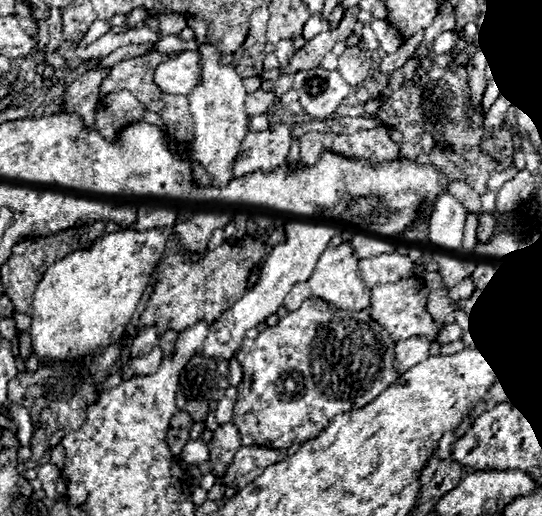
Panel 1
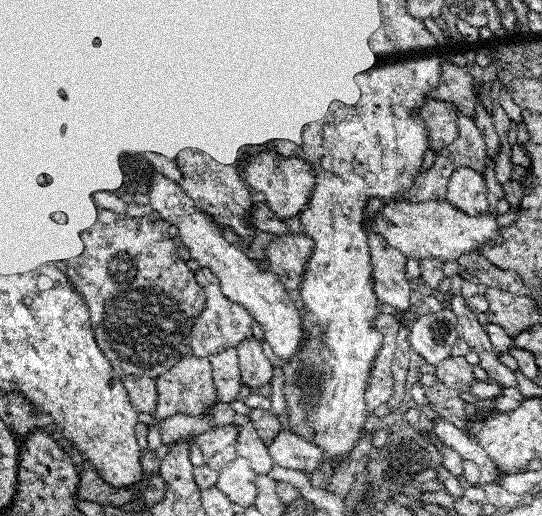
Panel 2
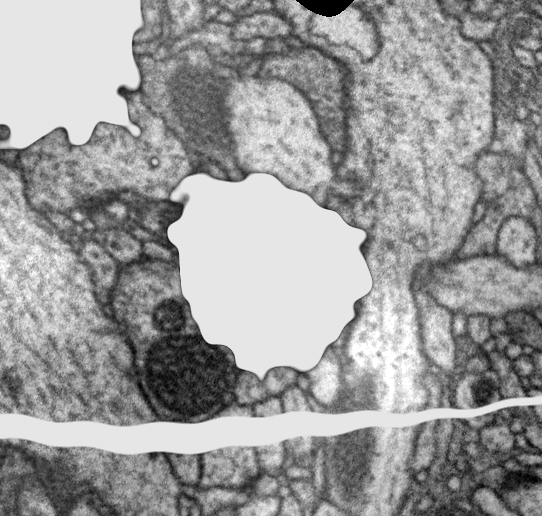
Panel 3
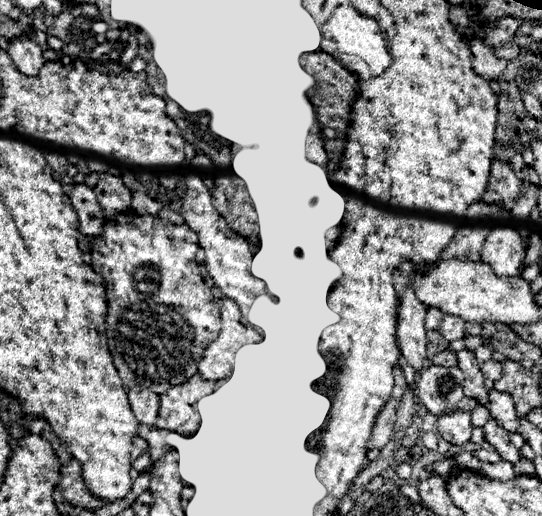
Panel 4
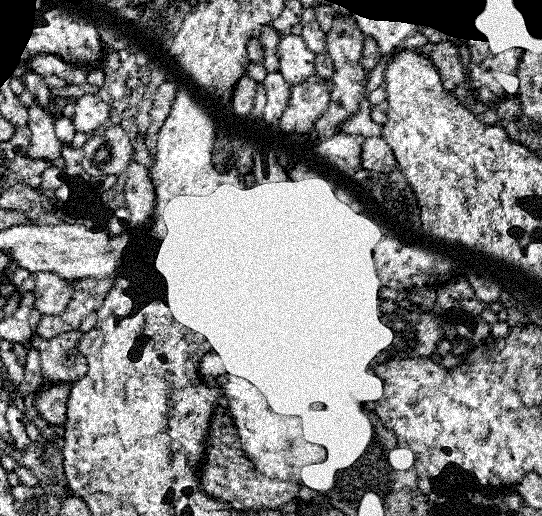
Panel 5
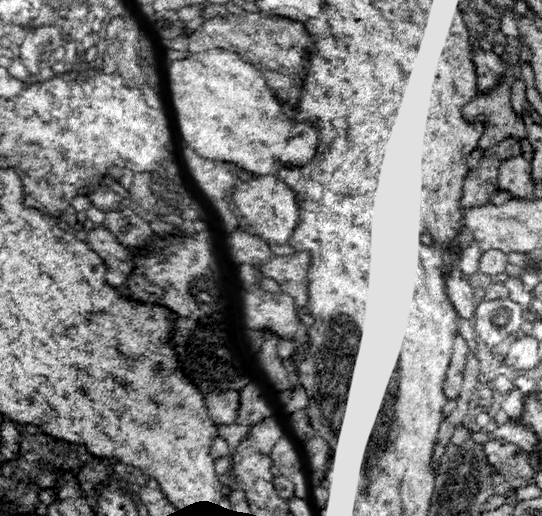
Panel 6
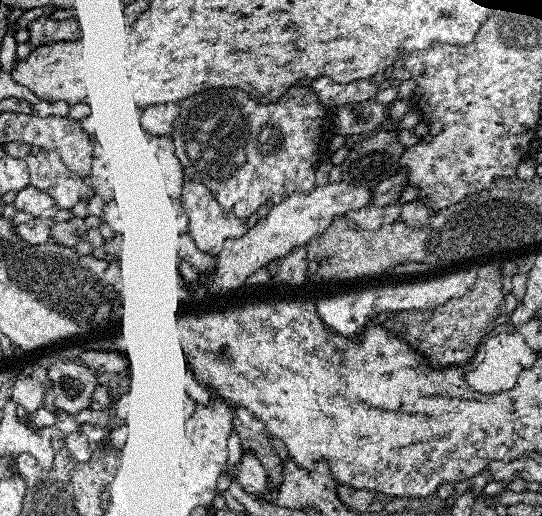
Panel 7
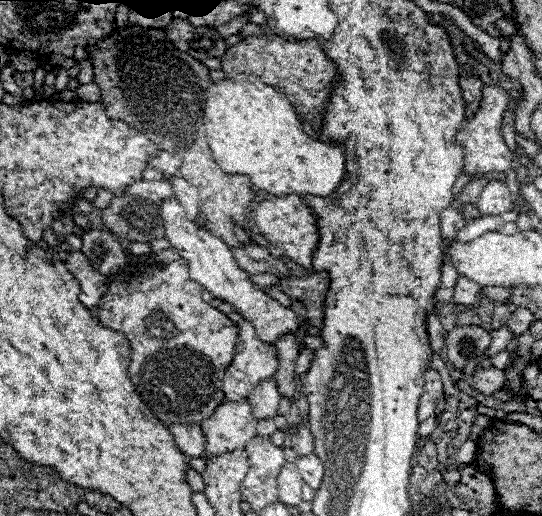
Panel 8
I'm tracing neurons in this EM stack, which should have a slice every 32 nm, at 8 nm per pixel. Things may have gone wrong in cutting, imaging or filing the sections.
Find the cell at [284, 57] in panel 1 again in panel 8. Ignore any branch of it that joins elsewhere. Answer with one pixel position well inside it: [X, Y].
[521, 321]

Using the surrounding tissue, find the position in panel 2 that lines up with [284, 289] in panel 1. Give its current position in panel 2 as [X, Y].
[213, 267]

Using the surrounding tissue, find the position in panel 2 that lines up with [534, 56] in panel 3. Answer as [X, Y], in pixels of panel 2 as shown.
[481, 32]

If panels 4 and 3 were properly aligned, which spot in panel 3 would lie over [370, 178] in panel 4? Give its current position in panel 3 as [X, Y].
[376, 158]

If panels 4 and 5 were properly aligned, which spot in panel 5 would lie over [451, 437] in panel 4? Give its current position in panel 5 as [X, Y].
[96, 99]

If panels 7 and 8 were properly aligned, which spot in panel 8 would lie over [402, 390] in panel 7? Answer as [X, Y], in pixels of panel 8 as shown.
[364, 92]

